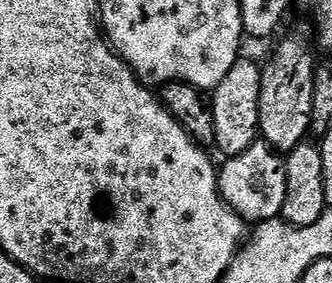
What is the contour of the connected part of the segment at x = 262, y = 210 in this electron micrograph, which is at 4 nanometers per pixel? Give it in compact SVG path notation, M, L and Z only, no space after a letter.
M257 139L242 155L227 158L219 166L218 180L220 183L220 198L225 205L243 217L245 222L259 223L275 221L284 212L286 203L286 167L284 157L264 140Z

